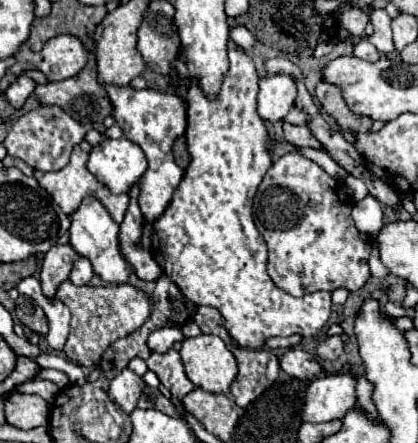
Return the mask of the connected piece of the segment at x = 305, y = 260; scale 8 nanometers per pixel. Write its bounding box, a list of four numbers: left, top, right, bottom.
[253,152,373,296]

